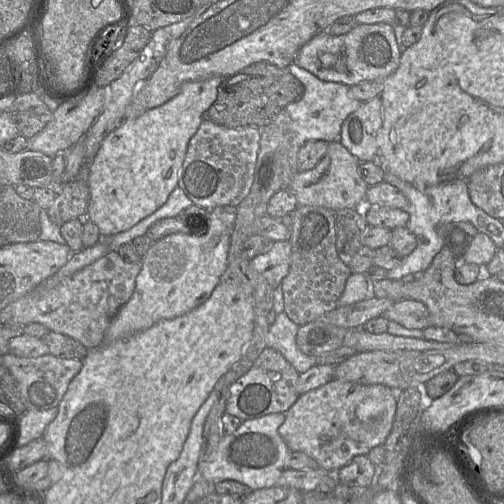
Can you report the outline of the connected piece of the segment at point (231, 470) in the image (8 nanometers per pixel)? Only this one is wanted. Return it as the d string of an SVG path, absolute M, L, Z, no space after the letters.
M271 413L259 418L244 420L240 426L229 435L223 435L216 450L205 461L198 464L198 477L209 483L222 480L235 480L244 484L249 490L273 487L283 471L288 469L290 450L278 433L278 428L285 420L285 413Z

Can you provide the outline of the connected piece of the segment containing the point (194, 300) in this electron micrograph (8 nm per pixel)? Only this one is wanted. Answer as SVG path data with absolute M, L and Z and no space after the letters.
M216 207L210 212L205 235L175 233L152 243L141 259L142 268L136 278L135 290L111 321L103 344L138 334L159 321L183 316L205 303L227 269L230 238L236 216L237 207Z

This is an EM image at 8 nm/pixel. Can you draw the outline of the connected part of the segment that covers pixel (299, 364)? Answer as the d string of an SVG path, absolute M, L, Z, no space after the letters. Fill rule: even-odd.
M283 311L277 315L267 335L267 347L280 352L299 374L316 365L318 357L306 355L299 349L296 336L300 327Z

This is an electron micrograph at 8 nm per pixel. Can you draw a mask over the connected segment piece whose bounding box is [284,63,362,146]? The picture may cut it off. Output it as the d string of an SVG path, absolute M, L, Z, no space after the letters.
M295 63L290 64L287 69L305 87L303 97L299 101L287 105L284 109L295 123L298 146L303 146L307 141L311 140L323 140L328 143L339 141L343 122L350 114L358 110L362 104L362 102L350 96L349 88L351 86L322 81Z

